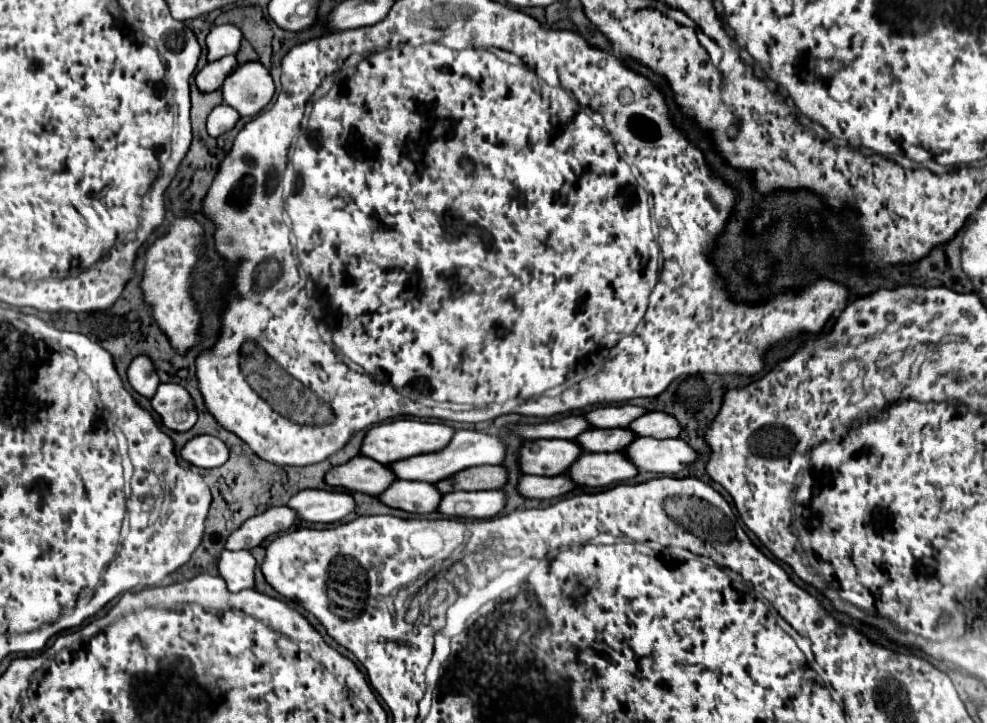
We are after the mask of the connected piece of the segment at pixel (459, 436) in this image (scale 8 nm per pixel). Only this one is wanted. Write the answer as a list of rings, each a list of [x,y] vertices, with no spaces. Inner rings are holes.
[[[458,430],[450,444],[442,448],[442,452],[430,452],[422,456],[410,456],[410,460],[398,460],[398,464],[388,464],[388,468],[396,474],[396,480],[418,480],[418,482],[430,482],[436,484],[438,480],[444,480],[462,468],[472,466],[484,466],[484,464],[500,464],[504,458],[504,444],[498,436],[476,432],[476,430]]]

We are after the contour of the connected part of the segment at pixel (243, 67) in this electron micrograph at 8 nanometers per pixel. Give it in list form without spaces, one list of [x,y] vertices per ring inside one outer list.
[[[244,62],[226,78],[222,92],[224,102],[238,110],[240,116],[254,116],[272,100],[274,82],[260,62]]]

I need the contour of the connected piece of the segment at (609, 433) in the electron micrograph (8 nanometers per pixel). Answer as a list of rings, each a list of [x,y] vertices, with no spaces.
[[[590,428],[578,436],[578,446],[584,452],[620,452],[624,450],[636,436],[626,428],[614,428],[614,430],[596,430]]]

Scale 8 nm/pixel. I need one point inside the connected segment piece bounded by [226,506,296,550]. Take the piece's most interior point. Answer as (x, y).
(254, 531)

